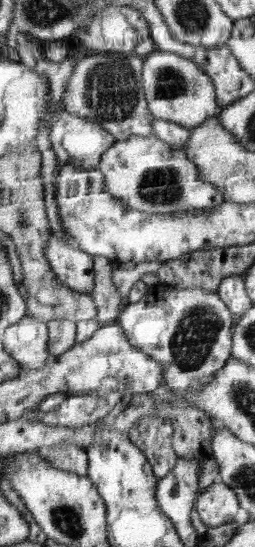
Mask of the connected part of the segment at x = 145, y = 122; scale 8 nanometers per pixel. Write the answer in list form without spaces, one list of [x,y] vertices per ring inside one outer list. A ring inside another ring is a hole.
[[[120,49],[79,59],[67,81],[64,98],[66,109],[101,124],[117,141],[129,139],[133,135],[153,135],[156,118],[148,107],[144,87],[144,64],[143,56],[135,51],[123,52]]]

